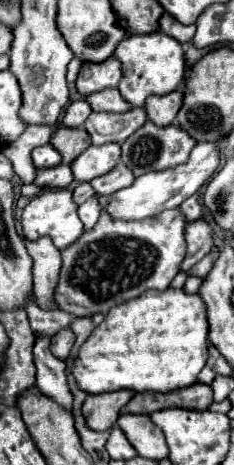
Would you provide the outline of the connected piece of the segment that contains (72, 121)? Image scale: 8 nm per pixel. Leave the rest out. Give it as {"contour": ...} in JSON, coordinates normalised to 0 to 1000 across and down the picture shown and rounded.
{"contour":[[[333,215],[333,219],[308,219],[282,241],[274,241],[274,258],[265,267],[274,271],[299,271],[299,275],[342,275],[359,267],[359,258],[385,249],[385,228],[368,215]]]}

